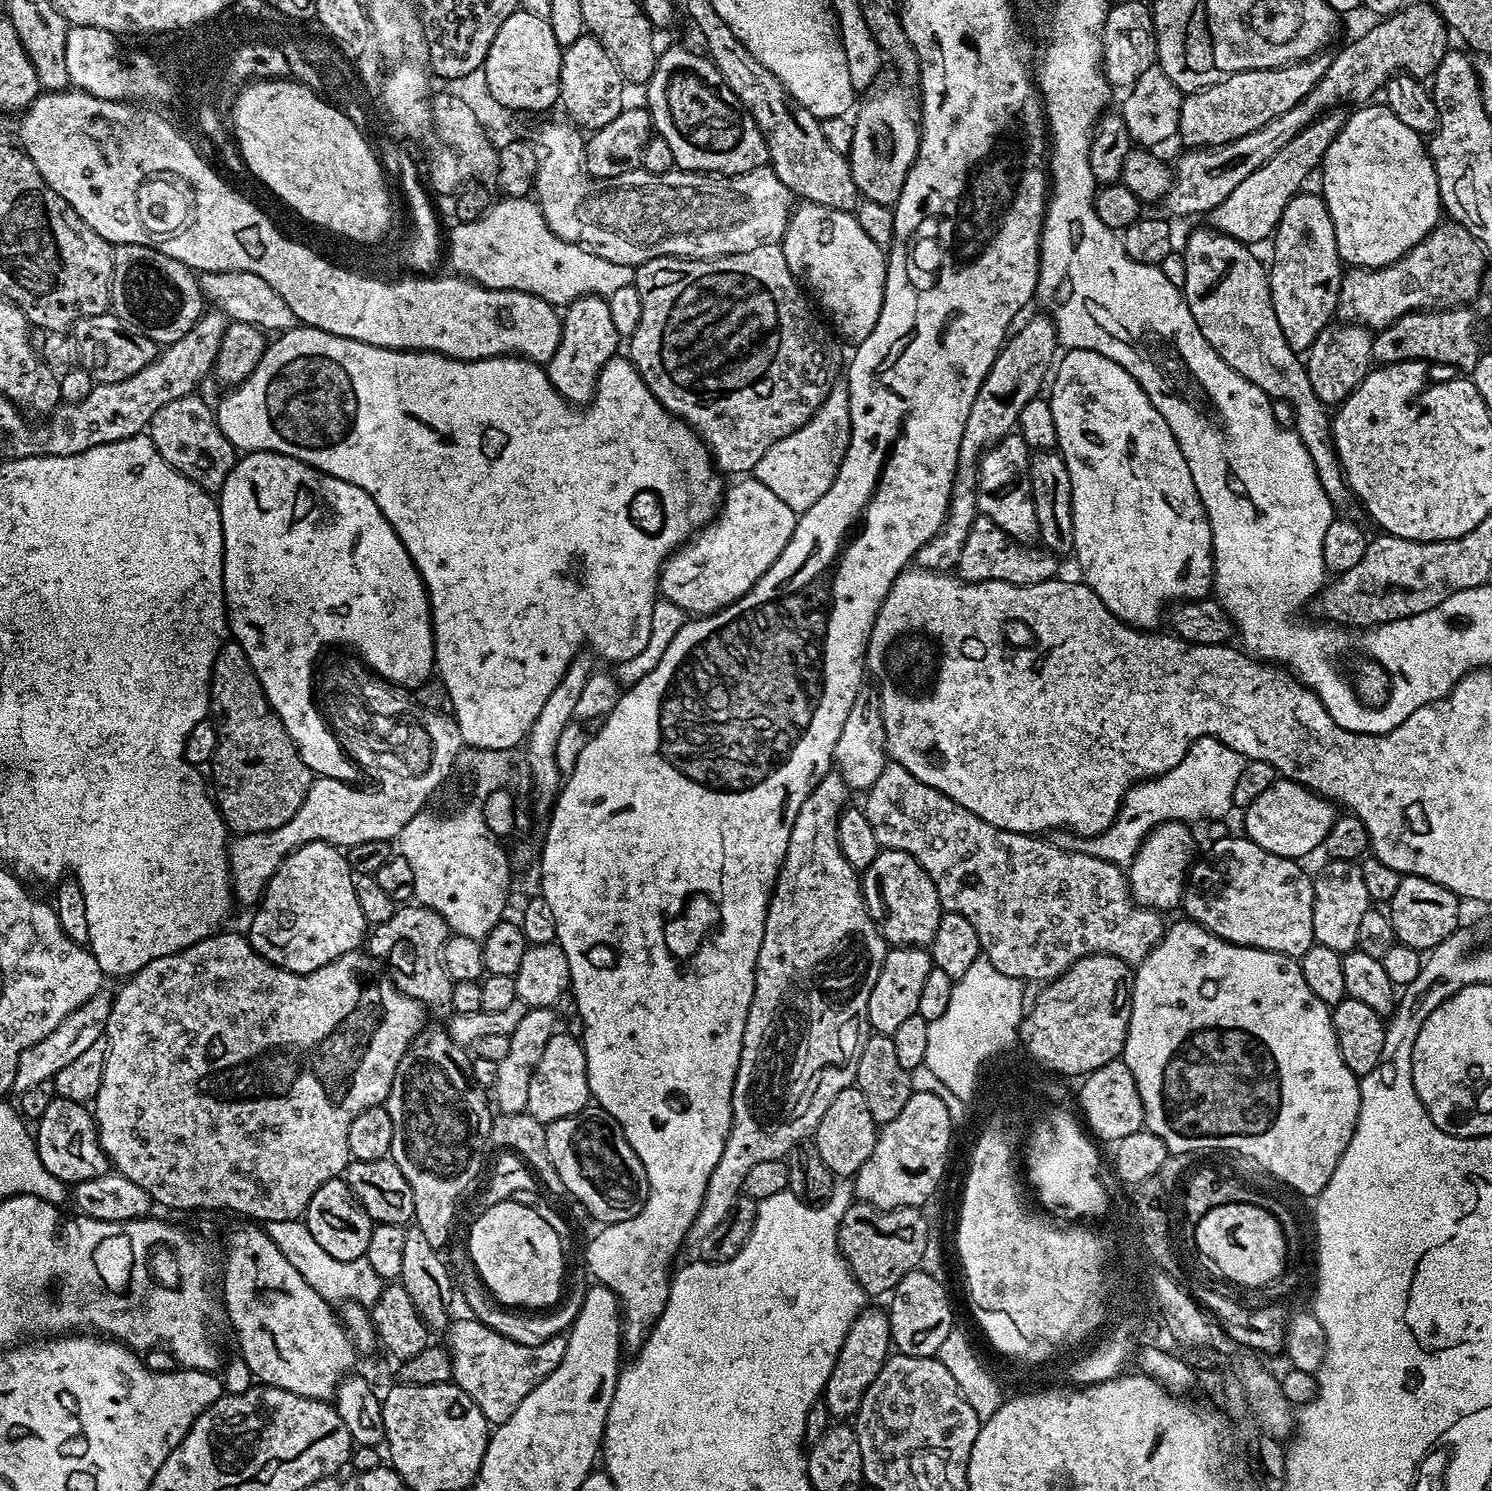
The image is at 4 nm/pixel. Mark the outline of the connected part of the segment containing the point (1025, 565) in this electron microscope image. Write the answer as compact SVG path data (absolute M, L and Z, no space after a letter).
M980 514L977 515L962 546L958 576L970 584L977 584L983 580L1005 580L1014 586L1034 586L1057 575L1056 563L1058 557L1055 553L1043 546L1029 546L1013 536L1007 536L1002 526L995 524L989 516Z

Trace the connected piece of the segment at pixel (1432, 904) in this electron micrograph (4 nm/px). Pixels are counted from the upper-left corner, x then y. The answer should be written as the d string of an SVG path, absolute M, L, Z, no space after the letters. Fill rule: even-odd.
M1401 876L1394 898L1387 901L1386 915L1392 922L1392 929L1399 943L1416 948L1420 953L1427 953L1444 940L1453 939L1456 927L1460 924L1462 901L1446 886L1430 882L1417 876Z

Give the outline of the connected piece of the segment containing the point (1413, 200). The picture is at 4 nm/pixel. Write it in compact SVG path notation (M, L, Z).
M1368 102L1363 106L1357 107L1355 109L1357 112L1345 119L1342 130L1336 135L1334 142L1330 142L1330 146L1326 150L1324 159L1318 169L1321 188L1319 188L1319 191L1323 195L1326 206L1330 210L1330 218L1334 222L1334 238L1338 246L1338 254L1345 265L1353 268L1385 268L1386 266L1390 266L1395 260L1407 254L1414 246L1418 246L1418 242L1425 240L1442 220L1438 178L1432 165L1432 155L1428 152L1425 137L1421 133L1415 132L1409 126L1406 126L1398 118L1398 115L1392 113L1383 103L1376 103Z

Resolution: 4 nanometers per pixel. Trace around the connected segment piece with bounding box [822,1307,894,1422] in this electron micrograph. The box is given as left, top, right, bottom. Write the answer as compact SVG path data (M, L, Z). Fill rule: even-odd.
M871 1308L859 1312L854 1318L838 1350L834 1370L830 1370L830 1378L824 1383L822 1399L828 1407L828 1415L840 1422L855 1417L856 1411L862 1406L862 1394L866 1394L870 1382L878 1378L878 1370L882 1370L894 1348L887 1311L880 1309L879 1312L878 1309Z

